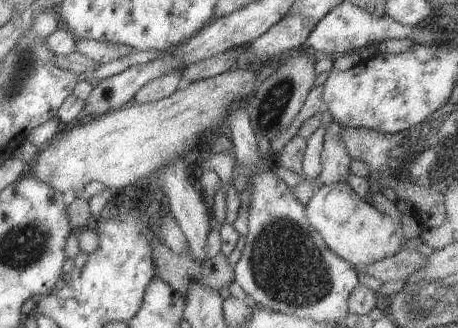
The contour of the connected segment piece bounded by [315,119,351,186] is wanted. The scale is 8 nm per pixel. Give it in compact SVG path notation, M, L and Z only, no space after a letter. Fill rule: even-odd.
M333 119L325 126L323 142L320 152L321 172L316 178L320 185L341 183L341 180L349 174L350 156L339 138L341 127Z

